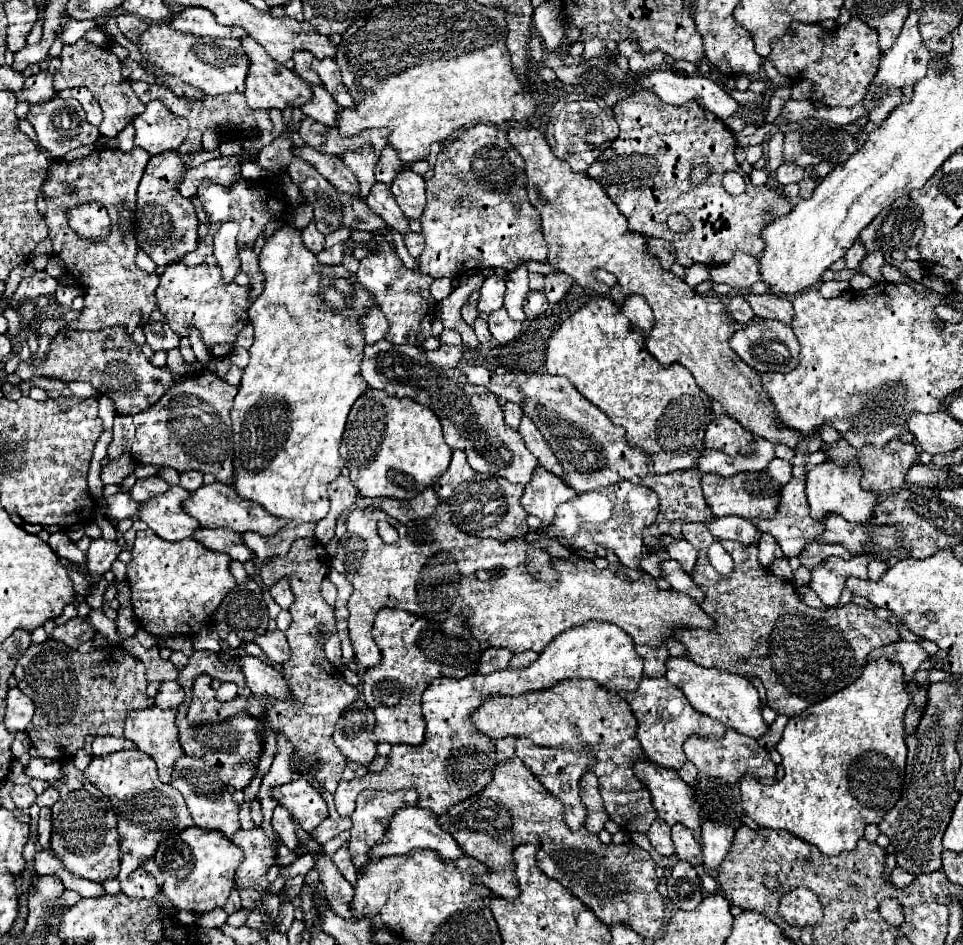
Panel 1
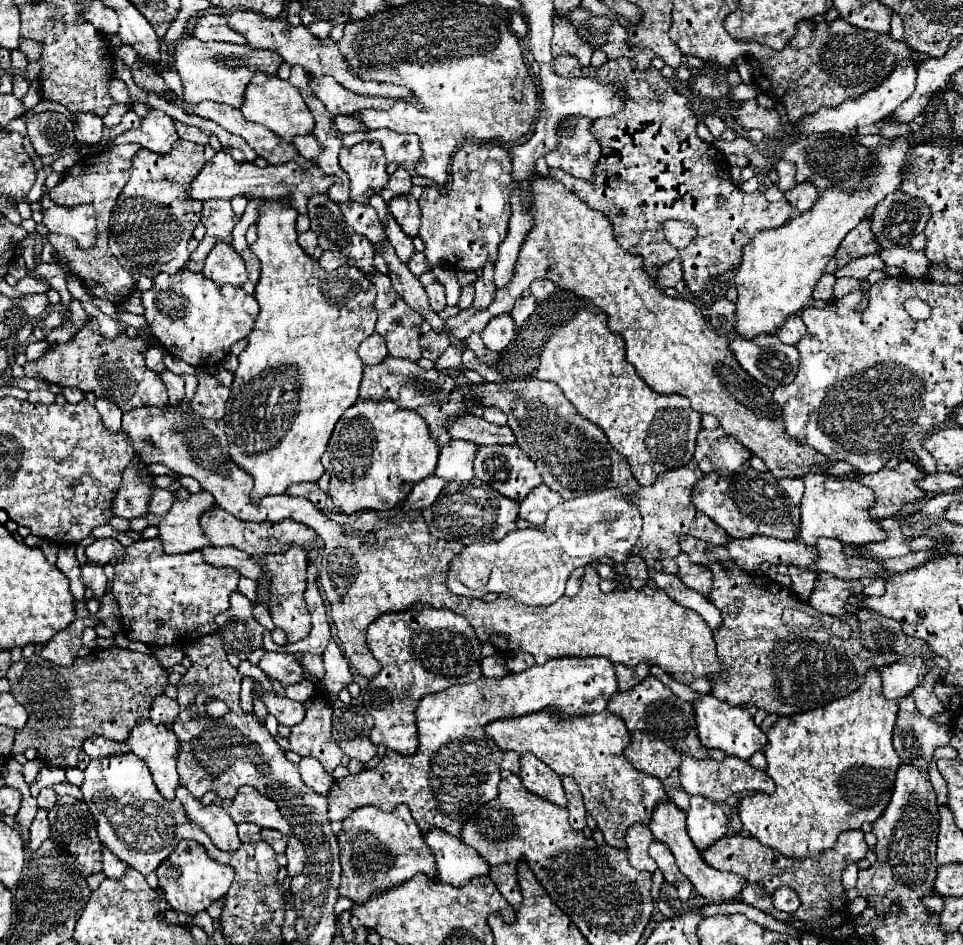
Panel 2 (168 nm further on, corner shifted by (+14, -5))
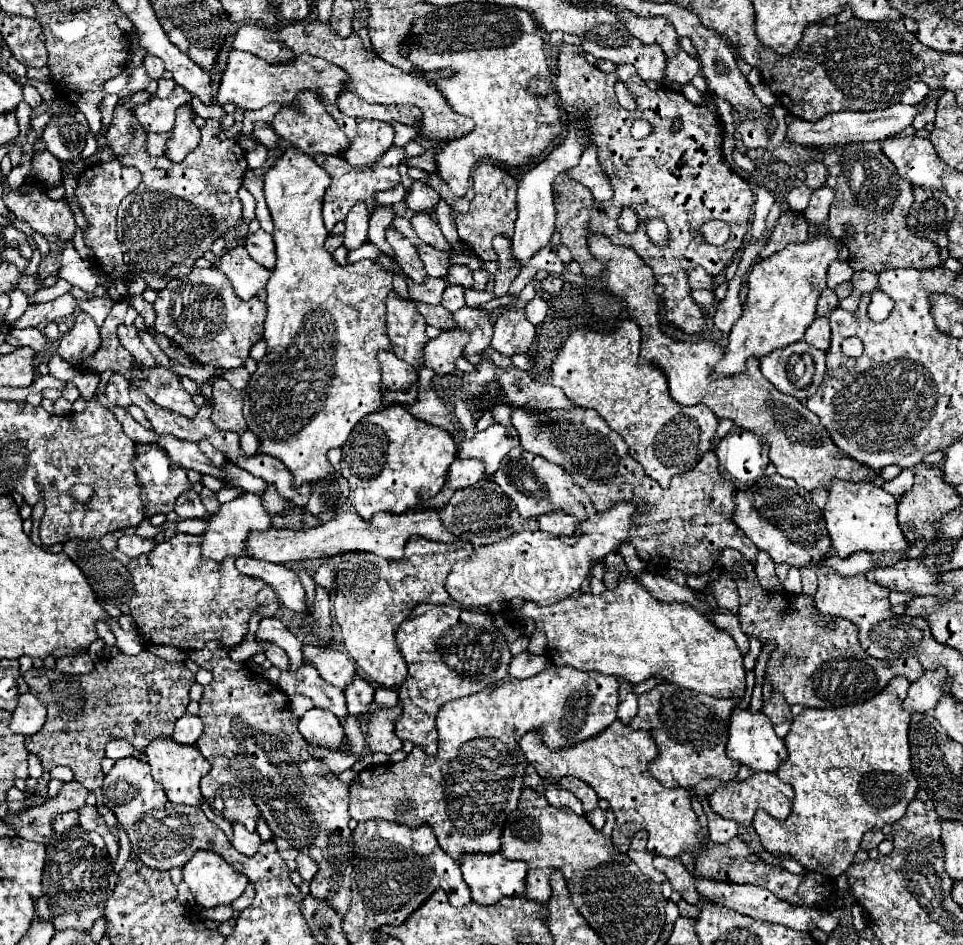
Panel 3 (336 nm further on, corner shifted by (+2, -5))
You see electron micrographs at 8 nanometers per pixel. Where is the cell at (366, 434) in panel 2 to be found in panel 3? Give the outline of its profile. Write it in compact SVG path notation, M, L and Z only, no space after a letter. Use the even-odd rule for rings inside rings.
M401 405L383 407L363 417L343 445L341 473L351 485L349 503L365 521L377 511L403 513L445 487L445 475L455 457L455 439L445 429L415 419Z

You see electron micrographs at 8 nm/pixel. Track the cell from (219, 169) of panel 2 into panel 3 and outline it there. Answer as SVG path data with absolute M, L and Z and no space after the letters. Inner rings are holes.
M395 147L389 149L389 153L385 153L385 157L381 157L381 161L377 161L377 165L369 165L369 169L353 169L351 165L347 165L347 161L343 157L327 157L327 173L331 177L331 187L327 189L327 197L323 203L323 219L325 219L325 227L327 231L331 231L335 227L335 223L345 221L349 209L361 201L367 205L369 215L375 213L375 209L379 207L377 201L373 201L375 193L379 191L389 191L395 189L401 179L399 179L399 165L407 159L407 153L403 147Z

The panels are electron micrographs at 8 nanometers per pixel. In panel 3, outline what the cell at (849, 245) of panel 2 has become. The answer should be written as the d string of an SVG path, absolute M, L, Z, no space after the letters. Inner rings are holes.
M877 141L873 143L845 143L829 147L823 155L829 169L827 185L835 191L829 213L829 231L835 235L835 221L847 221L853 237L849 237L849 265L855 271L881 273L891 267L935 269L941 265L939 245L929 239L919 239L907 225L909 209L913 205L913 187L903 181L895 165L881 153Z

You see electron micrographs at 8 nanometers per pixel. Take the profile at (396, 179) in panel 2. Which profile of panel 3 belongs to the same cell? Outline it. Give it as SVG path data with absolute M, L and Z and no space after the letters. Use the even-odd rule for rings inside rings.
M415 181L411 191L407 193L405 201L407 201L407 207L413 211L435 211L435 207L439 203L439 193L433 187L429 187L421 181Z

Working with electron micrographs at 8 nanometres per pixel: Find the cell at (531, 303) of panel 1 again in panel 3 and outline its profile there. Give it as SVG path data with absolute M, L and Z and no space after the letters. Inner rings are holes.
M539 293L527 303L525 315L527 315L529 323L533 323L533 325L539 325L545 319L545 315L547 315L547 303L545 303L545 299Z

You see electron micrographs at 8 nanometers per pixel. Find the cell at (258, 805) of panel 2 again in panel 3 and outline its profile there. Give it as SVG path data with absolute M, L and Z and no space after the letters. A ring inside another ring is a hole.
M231 797L225 801L223 809L223 819L233 823L243 823L247 831L255 831L255 819L259 817L257 805L251 801L251 797Z

